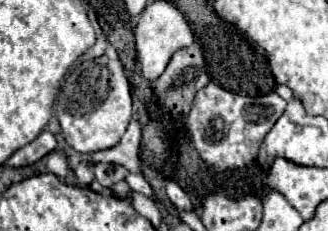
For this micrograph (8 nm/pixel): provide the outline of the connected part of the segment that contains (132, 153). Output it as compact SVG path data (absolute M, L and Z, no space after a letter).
M133 119L127 127L127 133L119 141L119 145L115 145L113 149L107 149L107 151L97 151L91 159L93 159L93 163L99 163L99 161L121 163L131 173L143 173L141 165L139 165L139 153L137 153L139 151L139 139L141 139L141 127Z

